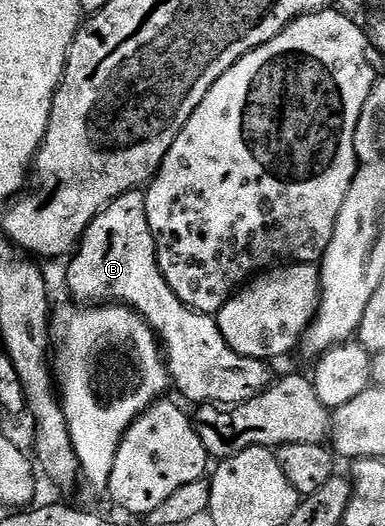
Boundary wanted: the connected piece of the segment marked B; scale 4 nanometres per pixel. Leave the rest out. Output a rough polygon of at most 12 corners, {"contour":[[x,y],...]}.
{"contour":[[145,191],[90,223],[66,284],[124,304],[160,341],[194,406],[270,387],[217,319],[180,302],[158,265]]}

